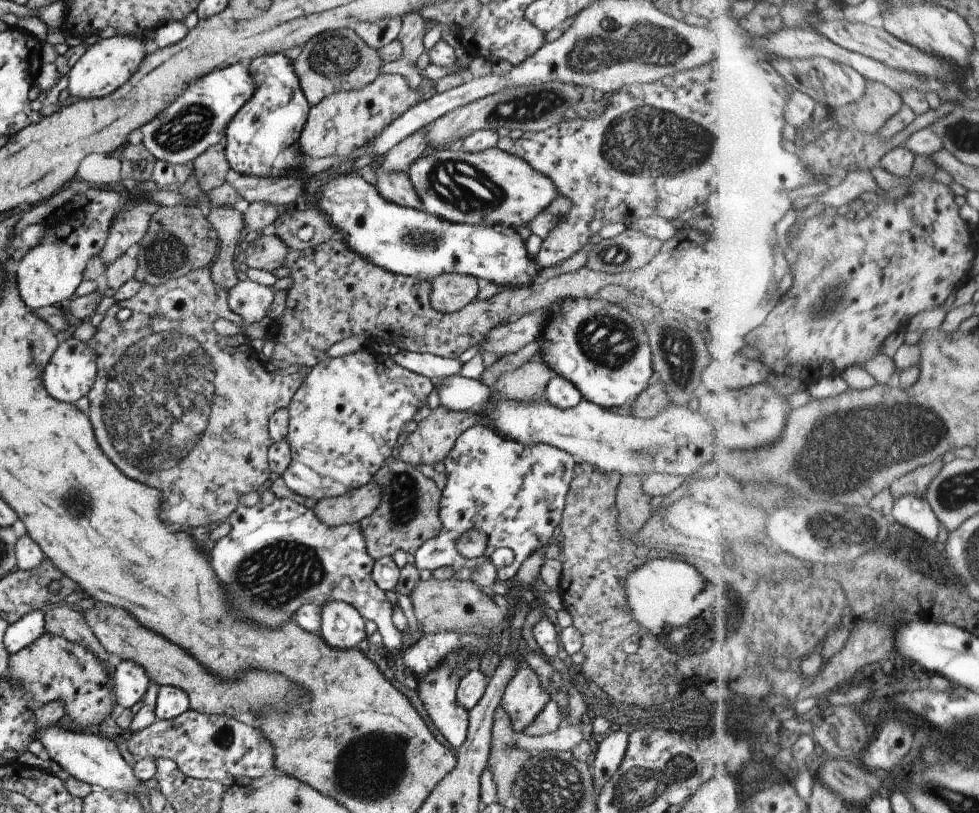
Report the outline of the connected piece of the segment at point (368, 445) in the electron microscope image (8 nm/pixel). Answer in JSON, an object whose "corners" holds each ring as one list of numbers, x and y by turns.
{"corners":[[364,350,341,357,326,357,310,374,287,406,289,431,286,436,291,446,291,461,281,474,286,486,308,498,337,497,368,484,377,470,394,452,396,440,406,422,414,420,420,406,432,392,435,380,409,371,396,364,389,355]]}

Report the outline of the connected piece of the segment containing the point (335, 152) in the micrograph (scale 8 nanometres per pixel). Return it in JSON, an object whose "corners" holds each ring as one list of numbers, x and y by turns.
{"corners":[[380,73,370,84,356,90,340,89,323,98,318,104,311,106,306,124,303,126,299,145,304,156,321,159,326,157,338,157,344,159,354,150,364,147,369,140,378,136,385,127,396,120,402,113,417,104,417,91,408,86,407,80,398,73]]}

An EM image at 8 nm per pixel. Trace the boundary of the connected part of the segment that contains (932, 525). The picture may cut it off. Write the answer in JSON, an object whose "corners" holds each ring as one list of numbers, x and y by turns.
{"corners":[[908,495,895,501,892,514,896,527,912,529,912,534,923,534,929,541,938,541,942,524,928,498]]}

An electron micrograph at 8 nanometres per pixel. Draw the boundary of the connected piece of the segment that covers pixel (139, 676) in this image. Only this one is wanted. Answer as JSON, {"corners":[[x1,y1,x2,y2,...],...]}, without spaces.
{"corners":[[121,661,113,672,112,693,115,702,124,708,132,708,136,702,142,700,150,685,144,667,134,661]]}

